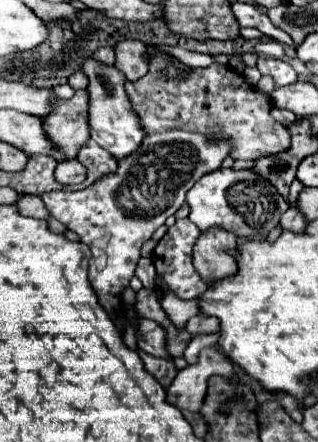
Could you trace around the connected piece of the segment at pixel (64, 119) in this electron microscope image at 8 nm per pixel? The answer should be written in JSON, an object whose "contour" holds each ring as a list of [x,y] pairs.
{"contour":[[[80,89],[72,99],[58,103],[58,111],[54,111],[50,119],[44,119],[44,129],[54,145],[64,151],[68,159],[74,159],[90,137],[86,91]]]}

